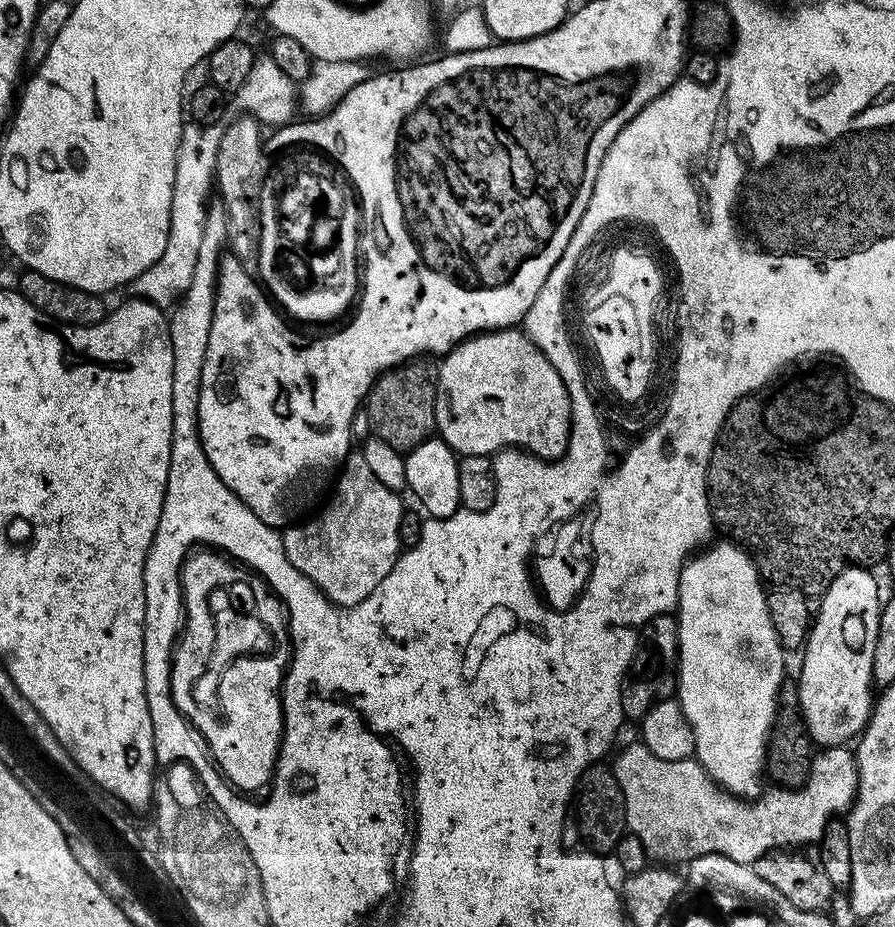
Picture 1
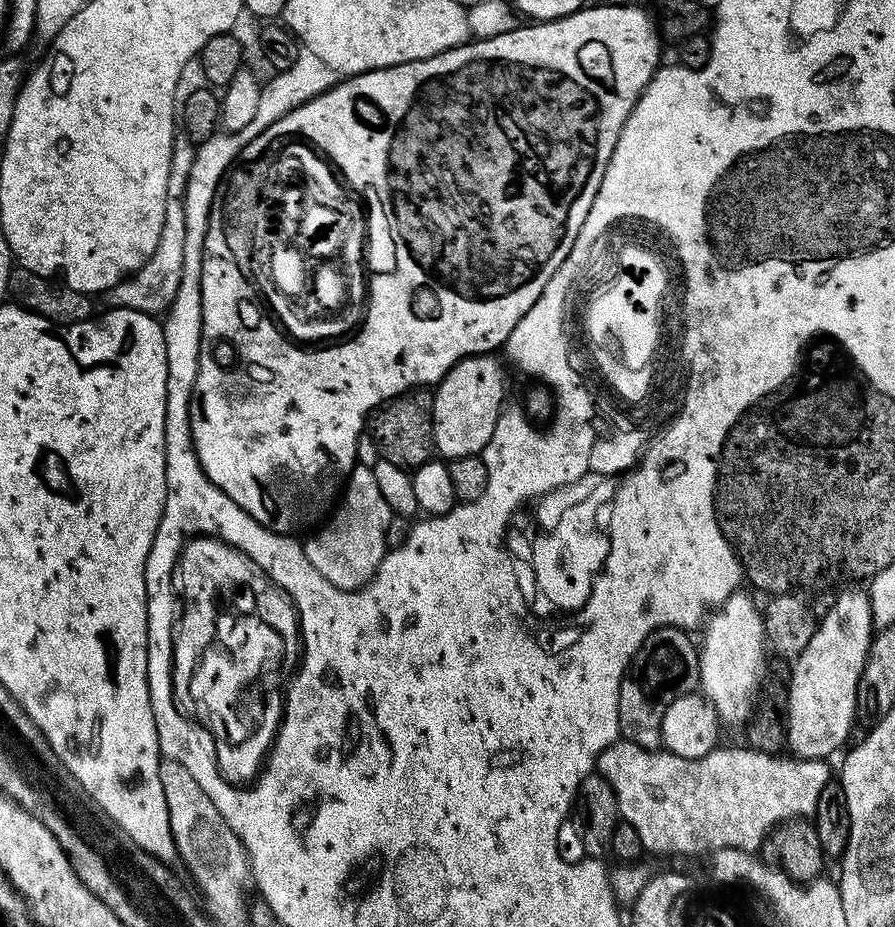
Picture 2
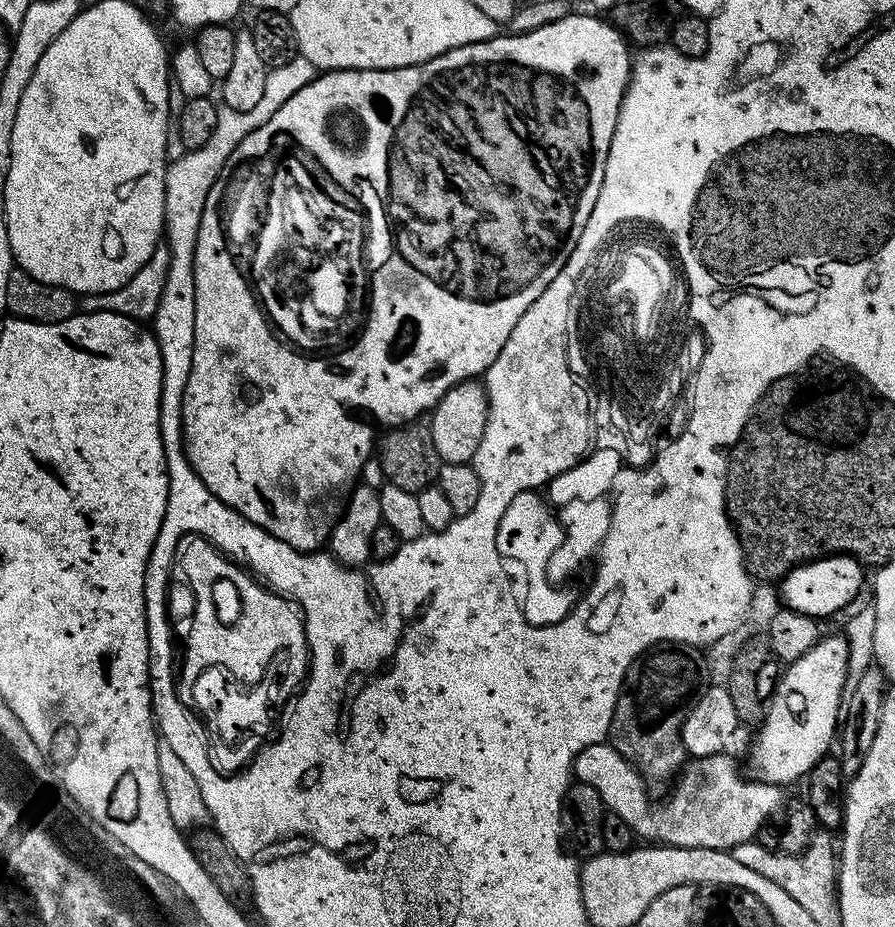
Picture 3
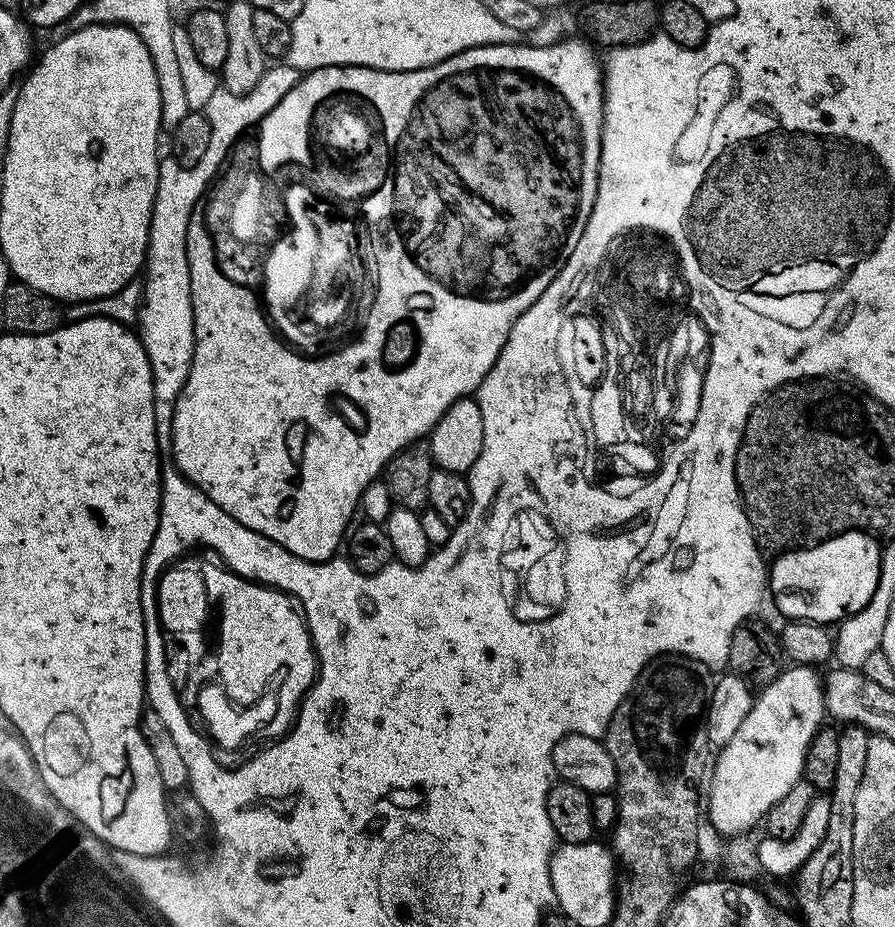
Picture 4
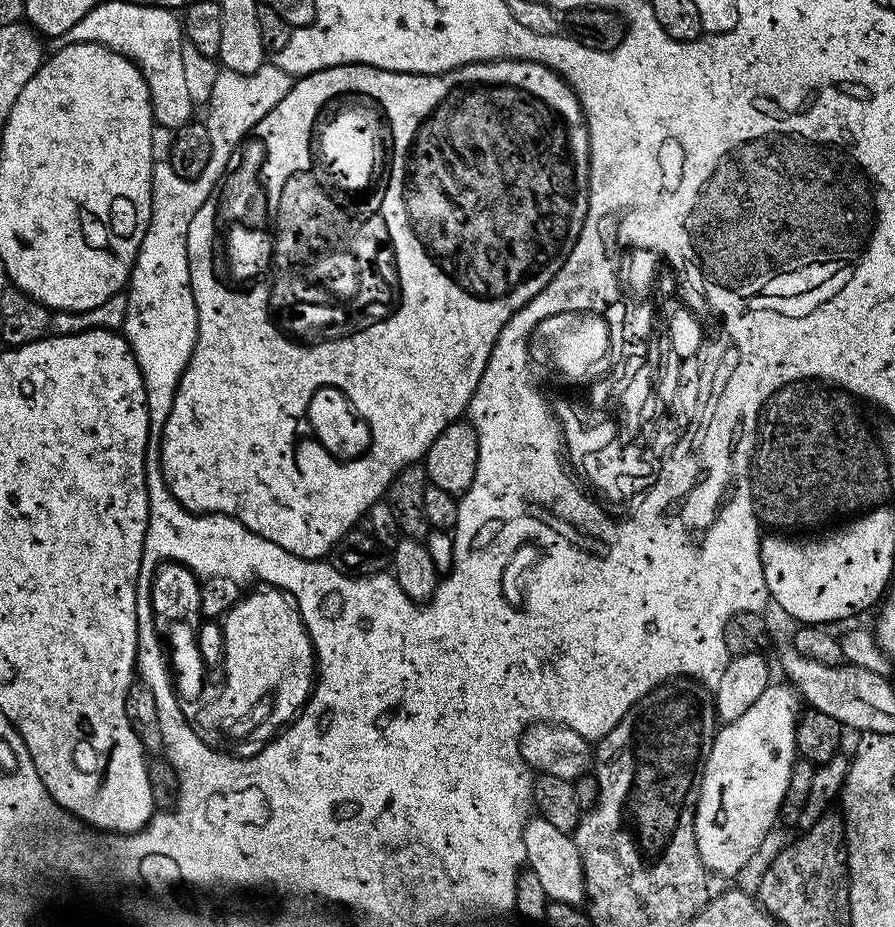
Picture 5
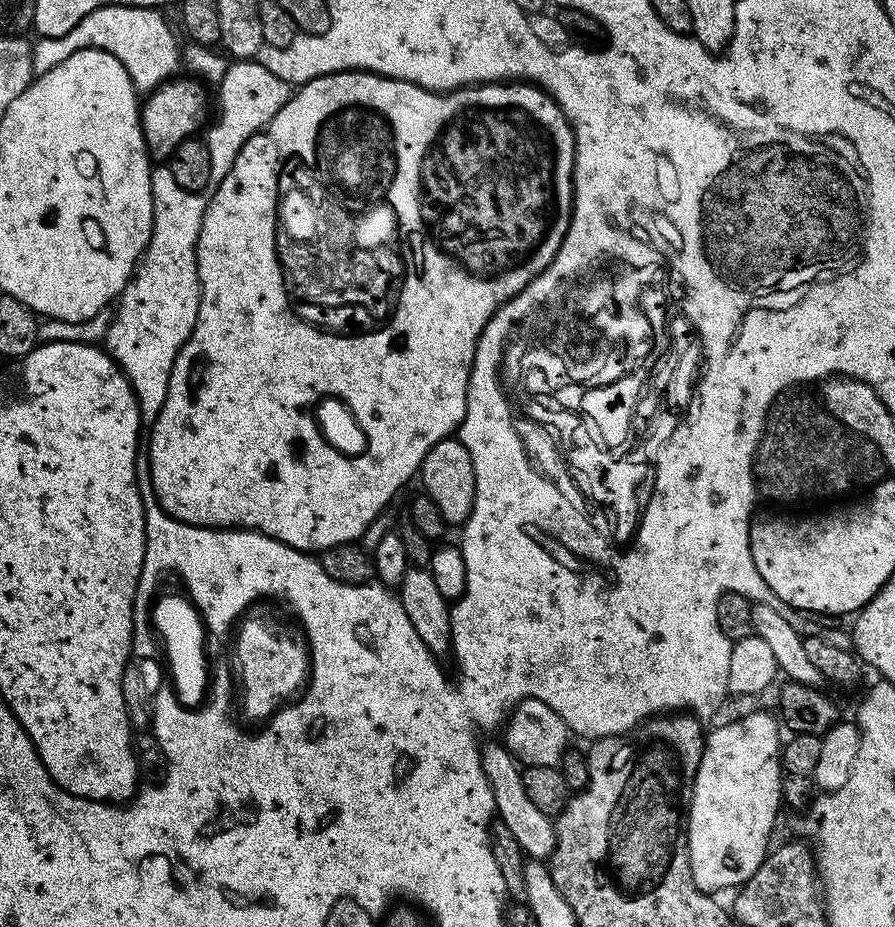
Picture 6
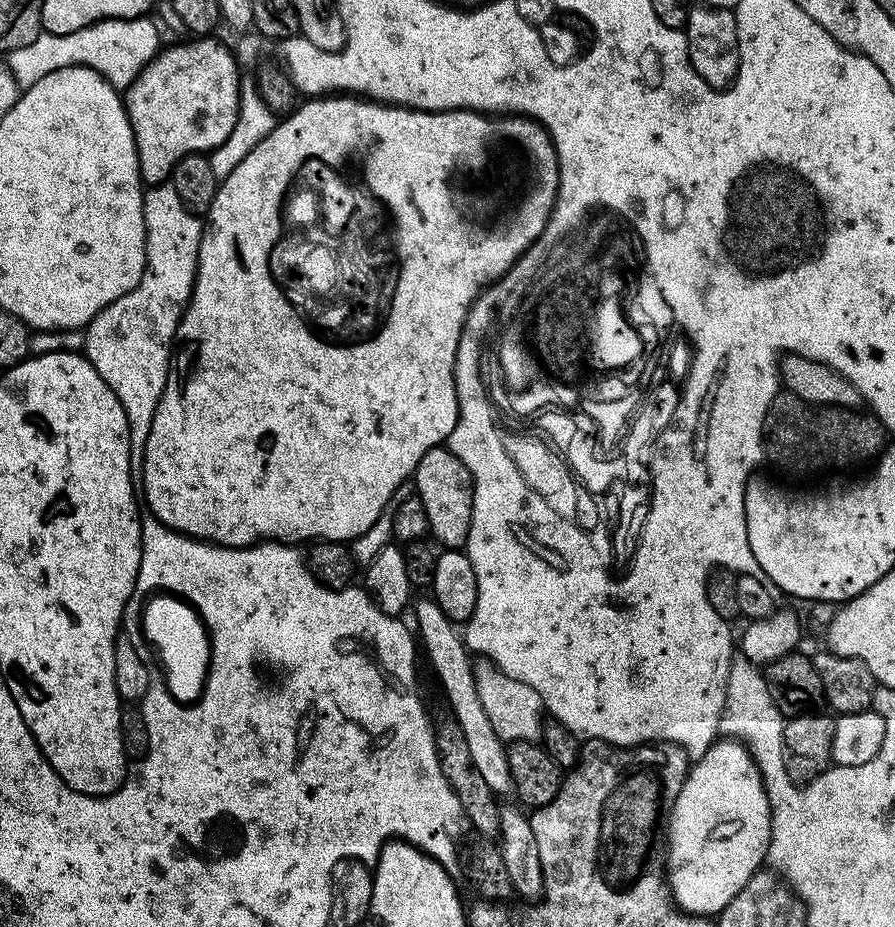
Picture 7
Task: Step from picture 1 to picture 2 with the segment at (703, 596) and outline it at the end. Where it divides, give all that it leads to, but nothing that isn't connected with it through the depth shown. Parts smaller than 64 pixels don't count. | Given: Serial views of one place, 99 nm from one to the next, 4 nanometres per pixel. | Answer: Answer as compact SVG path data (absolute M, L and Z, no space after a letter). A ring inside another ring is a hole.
M733 592L731 598L718 610L707 617L703 625L704 641L699 641L700 686L699 691L716 711L721 725L747 725L752 714L756 691L760 688L760 679L764 676L764 618L761 609L744 593Z

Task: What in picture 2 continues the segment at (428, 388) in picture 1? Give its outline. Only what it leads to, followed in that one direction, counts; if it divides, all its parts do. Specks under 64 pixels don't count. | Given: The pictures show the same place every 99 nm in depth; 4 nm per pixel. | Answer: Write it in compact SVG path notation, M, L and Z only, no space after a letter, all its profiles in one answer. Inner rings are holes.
M413 390L387 401L370 417L370 431L379 452L379 459L394 462L394 466L415 470L433 459L436 443L432 429L432 392Z

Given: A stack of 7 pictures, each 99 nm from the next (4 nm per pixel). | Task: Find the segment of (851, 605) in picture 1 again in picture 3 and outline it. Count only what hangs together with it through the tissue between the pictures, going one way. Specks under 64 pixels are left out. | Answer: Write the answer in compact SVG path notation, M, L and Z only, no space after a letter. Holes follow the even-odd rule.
M825 635L802 658L783 669L782 675L775 681L774 691L766 704L764 719L759 725L760 733L752 744L752 768L755 779L765 784L787 786L796 779L807 777L808 772L820 759L829 755L831 746L838 736L838 704L843 684L847 678L848 644L843 635Z

